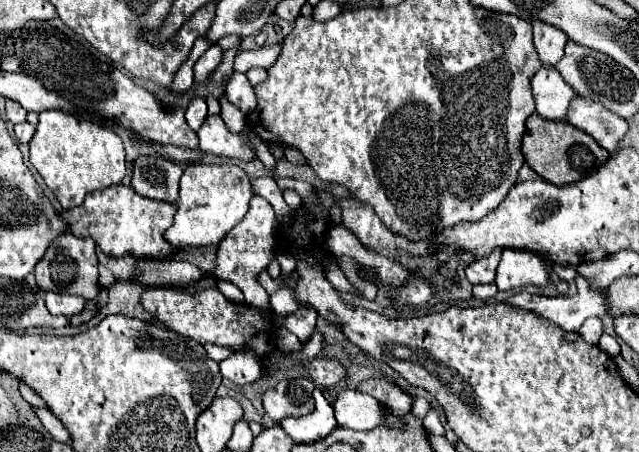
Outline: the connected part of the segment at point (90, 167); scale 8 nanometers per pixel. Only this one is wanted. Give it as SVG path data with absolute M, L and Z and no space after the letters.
M58 109L40 113L40 123L30 141L30 163L56 193L64 209L80 205L84 197L96 189L122 183L126 175L122 139L112 129L66 115Z

